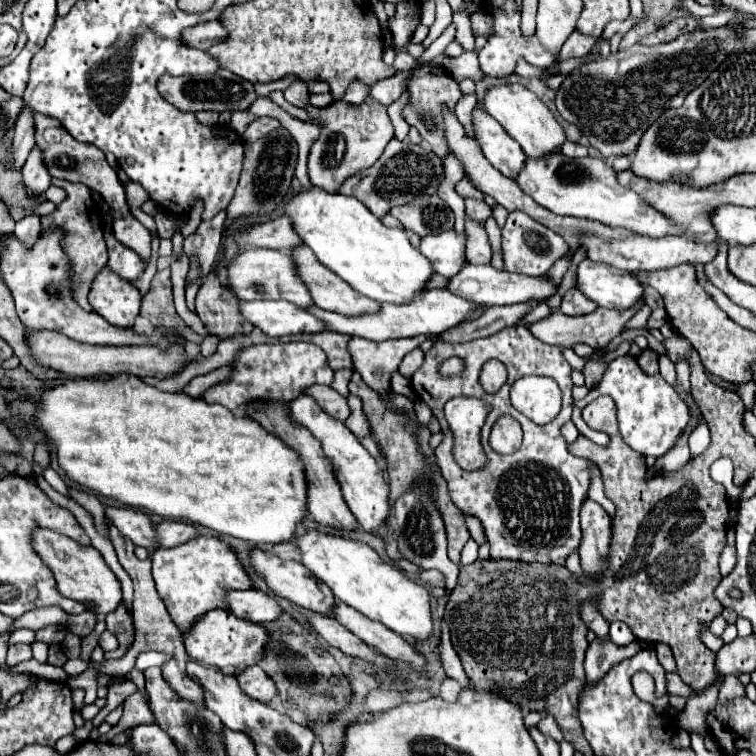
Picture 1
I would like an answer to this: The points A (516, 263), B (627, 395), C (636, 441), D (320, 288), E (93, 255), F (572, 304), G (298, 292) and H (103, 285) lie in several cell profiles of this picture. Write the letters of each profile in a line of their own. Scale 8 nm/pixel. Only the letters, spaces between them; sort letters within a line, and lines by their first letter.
A
B C
D
E
F
G
H

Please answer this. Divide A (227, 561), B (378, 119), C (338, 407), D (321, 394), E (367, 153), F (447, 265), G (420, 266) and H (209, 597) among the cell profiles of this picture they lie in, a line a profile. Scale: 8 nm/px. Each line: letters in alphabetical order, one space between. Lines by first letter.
A H
B E
C D
F
G

